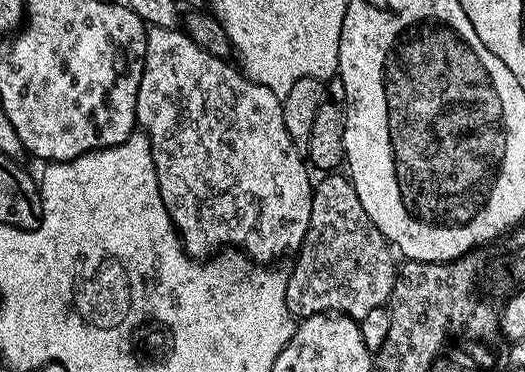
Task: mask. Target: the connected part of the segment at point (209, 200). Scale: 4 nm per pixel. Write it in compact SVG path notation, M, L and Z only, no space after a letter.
M151 28L146 35L146 58L142 64L142 78L136 95L136 115L138 116L136 125L141 132L145 133L150 144L152 163L156 167L156 179L160 187L160 199L172 219L174 229L182 238L185 256L209 259L219 251L230 250L245 253L255 263L274 263L277 262L274 261L277 257L282 257L285 253L293 254L302 246L302 240L310 226L312 199L314 198L314 185L312 180L310 181L311 170L308 168L299 146L294 144L292 135L288 135L288 127L284 127L282 98L277 97L268 87L251 81L233 64L230 66L230 63L229 60L221 57L208 55L208 51L204 51L196 43L192 43L190 36L181 28Z

